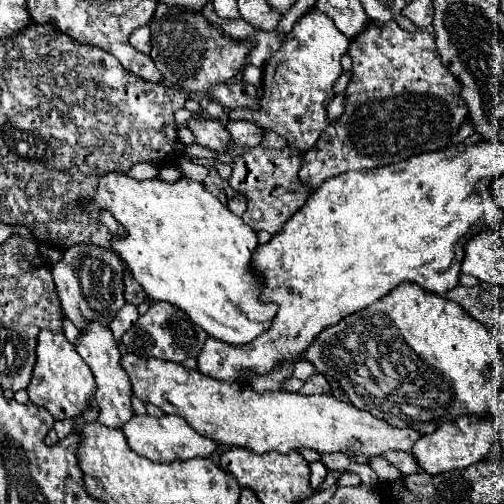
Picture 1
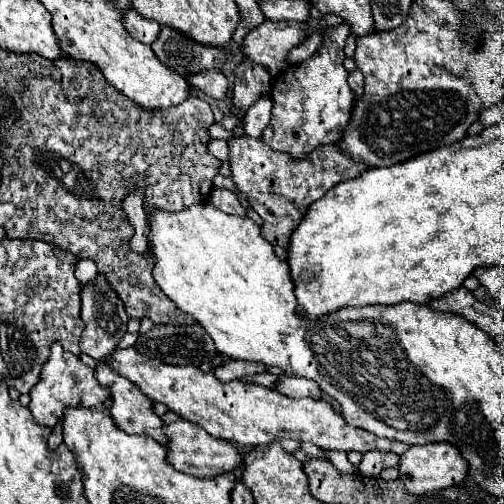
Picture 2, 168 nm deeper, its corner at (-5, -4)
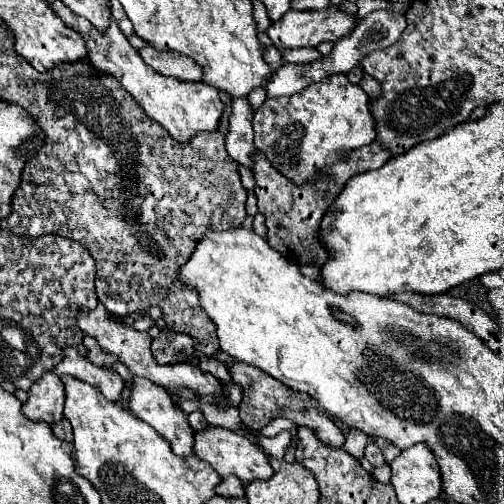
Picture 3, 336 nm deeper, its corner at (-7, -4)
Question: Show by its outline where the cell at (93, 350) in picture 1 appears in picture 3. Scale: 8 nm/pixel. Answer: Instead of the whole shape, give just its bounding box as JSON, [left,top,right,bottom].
[128,376,194,456]

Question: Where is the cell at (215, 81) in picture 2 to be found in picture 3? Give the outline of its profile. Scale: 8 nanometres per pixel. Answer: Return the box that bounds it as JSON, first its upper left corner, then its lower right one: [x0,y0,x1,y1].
[140,48,202,82]

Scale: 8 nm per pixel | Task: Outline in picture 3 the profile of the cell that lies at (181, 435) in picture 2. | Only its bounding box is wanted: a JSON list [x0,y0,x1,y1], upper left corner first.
[194,426,272,484]

